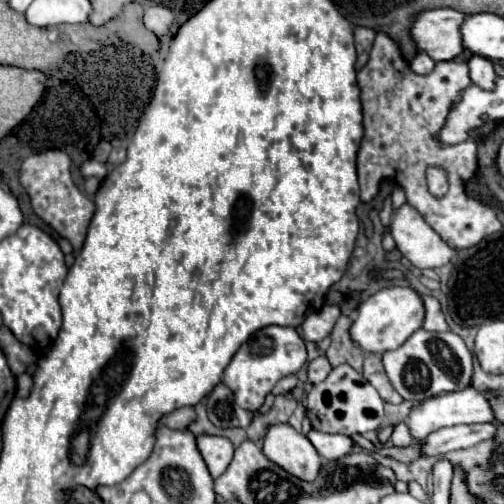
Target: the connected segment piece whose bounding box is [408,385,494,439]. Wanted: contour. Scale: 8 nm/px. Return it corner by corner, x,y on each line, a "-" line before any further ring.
472,385
466,387
464,391
454,391
454,393
426,399
422,405
412,409
408,415
408,427
410,427
410,433
414,439
422,439
440,427
462,425
462,423
492,423
492,421
494,421
494,409
490,405
488,395

